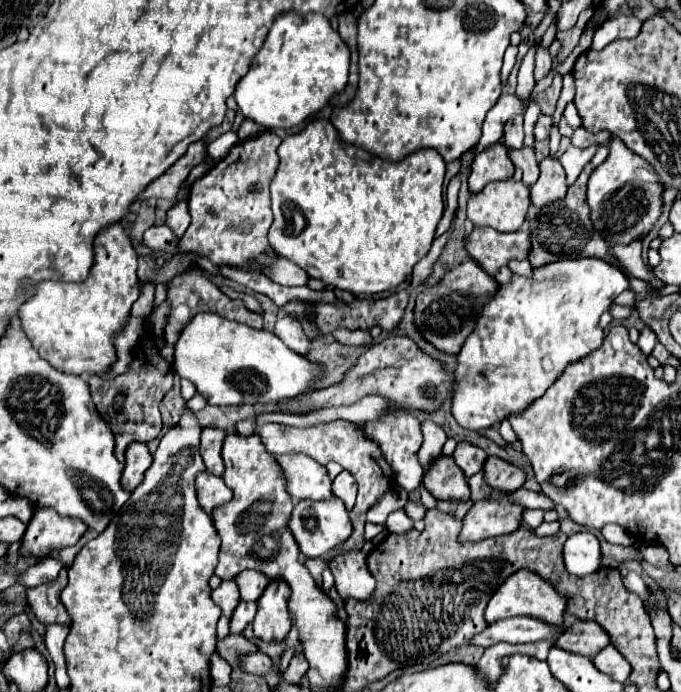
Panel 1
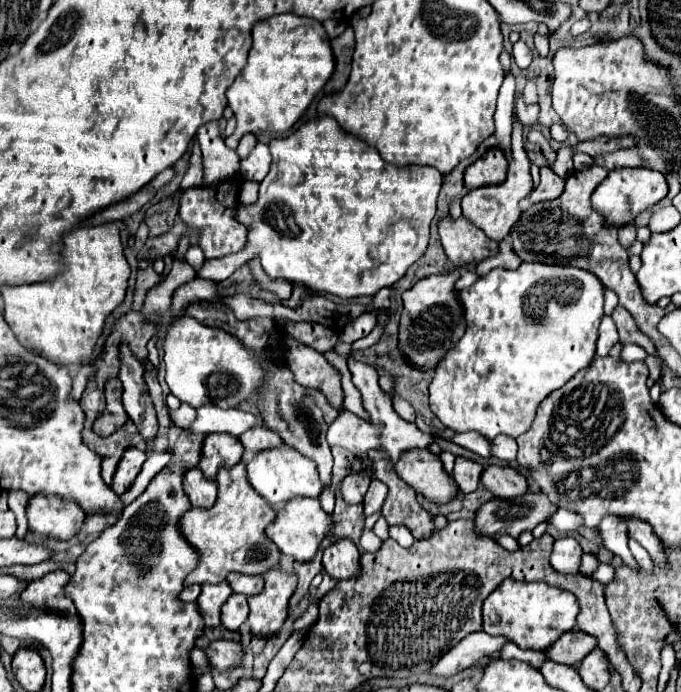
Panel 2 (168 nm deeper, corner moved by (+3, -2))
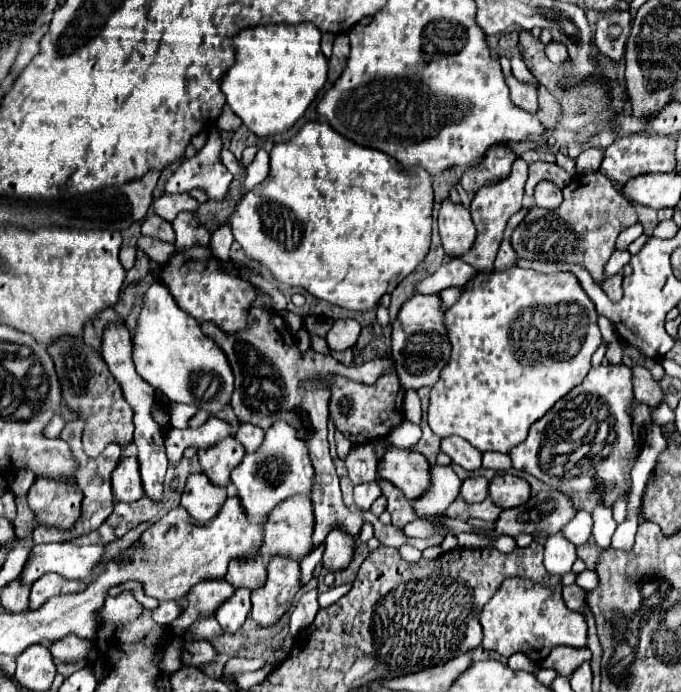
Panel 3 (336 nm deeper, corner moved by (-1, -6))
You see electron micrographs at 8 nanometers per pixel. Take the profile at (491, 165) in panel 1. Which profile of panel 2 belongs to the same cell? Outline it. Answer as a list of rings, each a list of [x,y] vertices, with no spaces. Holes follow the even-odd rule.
[[[497,146],[489,148],[483,158],[473,162],[465,170],[465,188],[473,190],[487,184],[501,184],[505,182],[505,174],[507,174],[505,152]]]

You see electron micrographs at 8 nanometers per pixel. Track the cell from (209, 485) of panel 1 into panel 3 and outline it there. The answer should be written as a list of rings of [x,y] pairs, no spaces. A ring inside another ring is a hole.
[[[191,474],[181,494],[181,506],[199,524],[205,524],[209,522],[209,518],[213,518],[213,514],[217,514],[225,498],[227,498],[225,488],[211,484],[205,474]]]

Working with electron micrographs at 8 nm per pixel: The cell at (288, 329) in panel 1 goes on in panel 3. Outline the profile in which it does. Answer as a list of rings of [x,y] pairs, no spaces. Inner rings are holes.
[[[331,374],[327,380],[329,384],[329,392],[331,392],[331,404],[329,404],[329,412],[331,418],[337,426],[337,430],[341,430],[351,442],[369,442],[369,438],[379,438],[381,434],[389,434],[389,430],[393,430],[393,426],[397,426],[403,420],[403,386],[397,378],[397,374],[383,374],[375,384],[367,386],[361,382],[353,382],[349,378]]]

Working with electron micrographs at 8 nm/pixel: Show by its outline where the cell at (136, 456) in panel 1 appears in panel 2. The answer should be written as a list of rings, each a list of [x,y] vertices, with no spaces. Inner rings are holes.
[[[137,448],[125,450],[125,454],[123,454],[119,466],[117,466],[117,472],[113,476],[113,484],[111,484],[111,490],[115,494],[123,494],[133,486],[137,474],[141,472],[141,466],[143,466],[145,458],[147,458],[145,452],[137,450]]]

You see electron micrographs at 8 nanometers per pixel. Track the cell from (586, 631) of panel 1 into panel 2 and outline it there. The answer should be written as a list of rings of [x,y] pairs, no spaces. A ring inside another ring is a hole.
[[[573,630],[573,632],[563,634],[545,654],[553,662],[567,664],[567,666],[577,666],[595,646],[597,646],[595,638],[591,638],[585,632]]]

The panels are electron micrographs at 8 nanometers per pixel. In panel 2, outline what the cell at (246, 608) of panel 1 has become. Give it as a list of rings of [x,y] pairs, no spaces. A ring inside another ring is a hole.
[[[231,594],[229,602],[225,602],[223,610],[221,610],[221,626],[225,626],[227,630],[237,630],[249,614],[249,606],[247,606],[247,596],[245,594]]]

